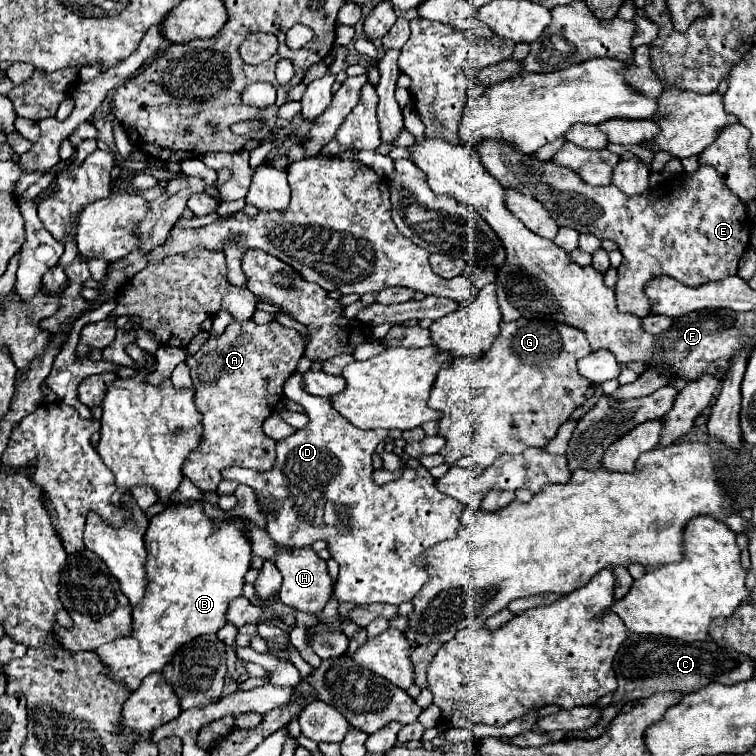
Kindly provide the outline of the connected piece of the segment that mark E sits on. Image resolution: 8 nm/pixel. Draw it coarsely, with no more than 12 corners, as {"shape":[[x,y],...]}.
{"shape":[[481,140],[485,170],[559,226],[617,242],[619,312],[645,284],[737,274],[753,222],[715,168],[627,198]]}

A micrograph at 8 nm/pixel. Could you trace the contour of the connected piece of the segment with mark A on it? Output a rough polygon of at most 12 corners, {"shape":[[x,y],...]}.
{"shape":[[231,322],[187,356],[201,444],[183,474],[275,466],[263,432],[305,340]]}

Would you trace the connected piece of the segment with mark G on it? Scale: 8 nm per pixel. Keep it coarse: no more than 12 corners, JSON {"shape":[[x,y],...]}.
{"shape":[[501,322],[429,406],[441,450],[487,468],[545,448],[587,402],[585,332]]}

